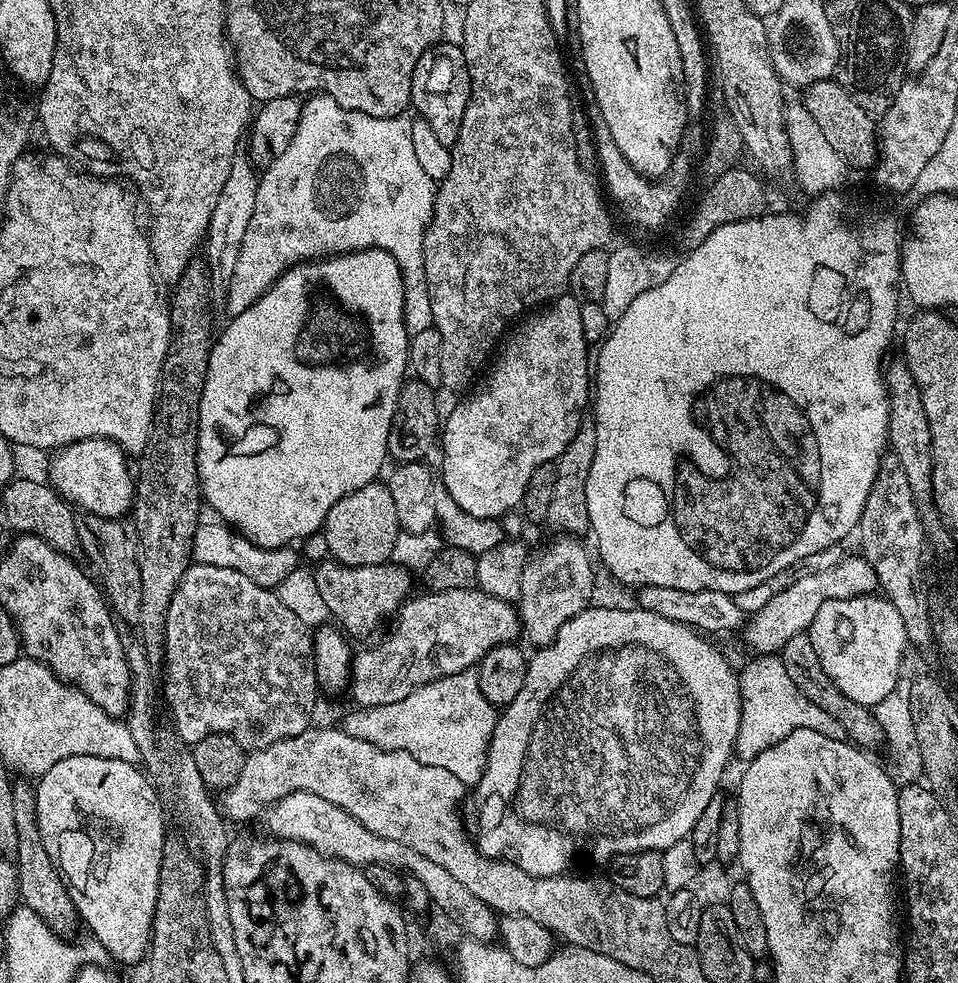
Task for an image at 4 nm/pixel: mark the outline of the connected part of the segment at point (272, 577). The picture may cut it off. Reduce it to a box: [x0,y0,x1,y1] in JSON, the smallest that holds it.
[192,522,302,590]

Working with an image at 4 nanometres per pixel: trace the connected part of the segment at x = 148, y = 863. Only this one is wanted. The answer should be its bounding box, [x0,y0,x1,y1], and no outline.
[35,756,166,964]

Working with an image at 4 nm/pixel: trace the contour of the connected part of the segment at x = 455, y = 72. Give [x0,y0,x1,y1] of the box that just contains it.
[411,43,472,148]

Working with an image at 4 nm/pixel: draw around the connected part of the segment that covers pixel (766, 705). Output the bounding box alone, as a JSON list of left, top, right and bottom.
[734,654,845,762]

